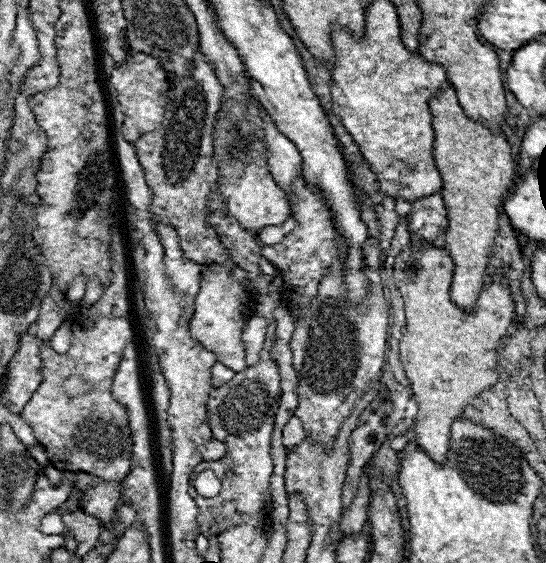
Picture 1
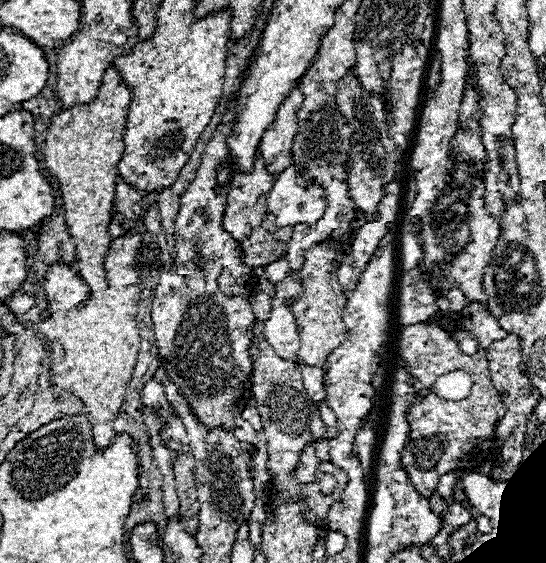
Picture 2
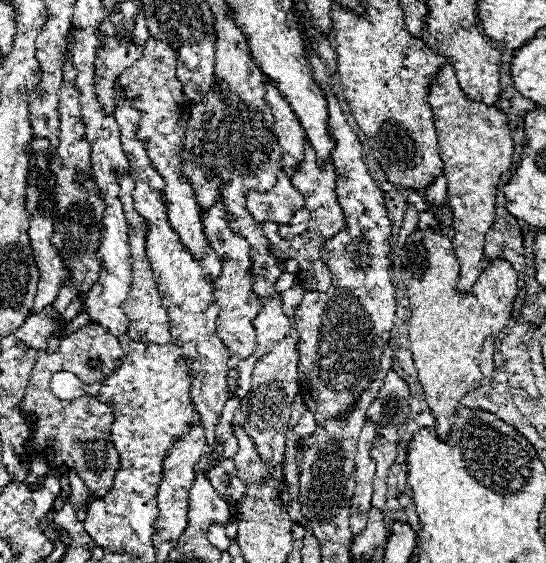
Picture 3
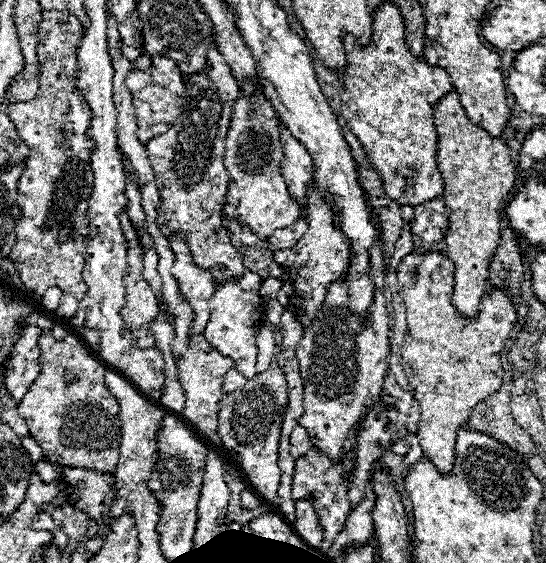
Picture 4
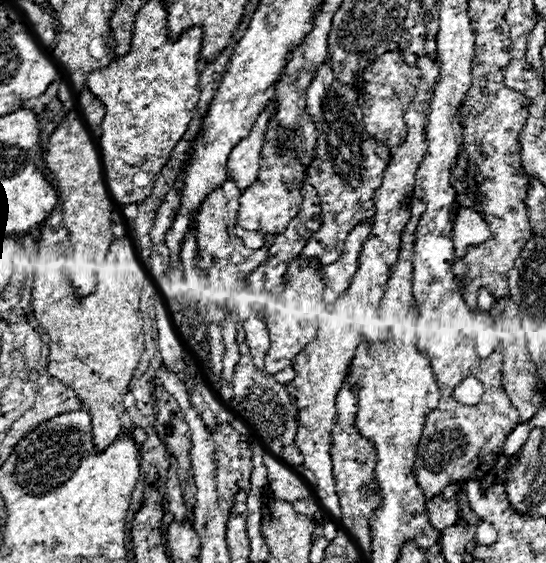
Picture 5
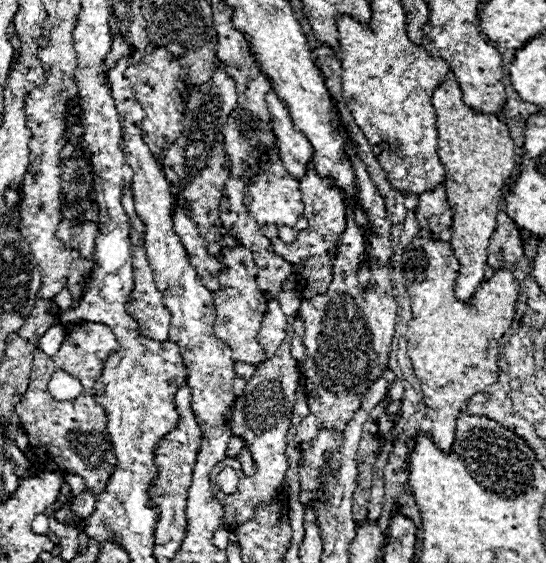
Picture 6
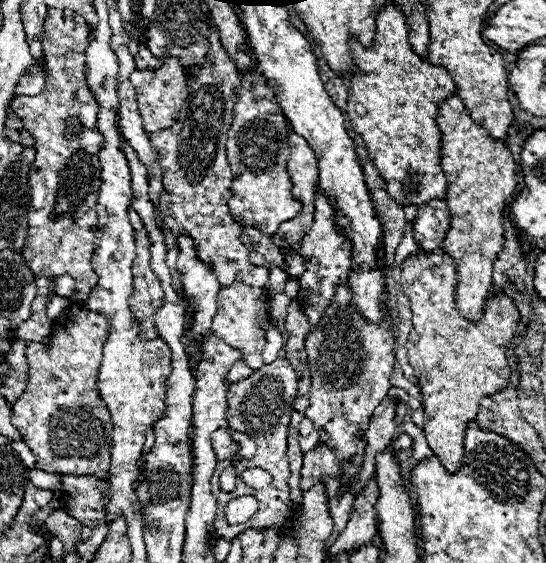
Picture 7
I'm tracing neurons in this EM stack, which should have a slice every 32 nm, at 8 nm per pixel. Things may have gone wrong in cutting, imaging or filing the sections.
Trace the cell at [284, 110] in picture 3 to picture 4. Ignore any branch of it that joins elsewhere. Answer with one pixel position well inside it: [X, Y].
[297, 168]

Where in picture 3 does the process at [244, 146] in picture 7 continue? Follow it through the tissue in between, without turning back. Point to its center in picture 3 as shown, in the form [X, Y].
[279, 205]

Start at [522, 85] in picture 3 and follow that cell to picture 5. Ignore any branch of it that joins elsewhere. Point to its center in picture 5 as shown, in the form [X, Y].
[16, 63]

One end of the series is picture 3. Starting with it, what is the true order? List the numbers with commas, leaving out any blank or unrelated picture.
3, 2, 6, 5, 1, 4, 7

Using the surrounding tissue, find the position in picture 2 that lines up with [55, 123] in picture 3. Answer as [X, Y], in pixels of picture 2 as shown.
[486, 119]

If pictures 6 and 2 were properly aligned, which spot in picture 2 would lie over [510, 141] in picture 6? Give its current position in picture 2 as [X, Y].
[48, 139]

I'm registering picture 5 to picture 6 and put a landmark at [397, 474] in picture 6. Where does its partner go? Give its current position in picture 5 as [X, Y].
[152, 467]

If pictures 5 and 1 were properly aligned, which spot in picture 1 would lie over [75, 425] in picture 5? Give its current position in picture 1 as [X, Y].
[464, 432]

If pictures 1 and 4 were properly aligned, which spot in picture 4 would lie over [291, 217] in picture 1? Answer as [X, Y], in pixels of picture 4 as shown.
[301, 220]

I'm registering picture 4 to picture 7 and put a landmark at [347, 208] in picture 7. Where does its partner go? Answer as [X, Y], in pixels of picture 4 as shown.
[343, 212]

